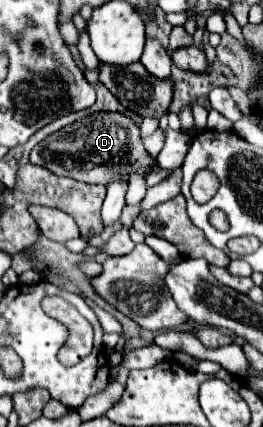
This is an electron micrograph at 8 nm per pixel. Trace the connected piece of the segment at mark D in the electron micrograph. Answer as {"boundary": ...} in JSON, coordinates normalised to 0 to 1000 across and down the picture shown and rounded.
{"boundary":[[[369,262],[217,304],[148,333],[118,351],[118,384],[171,389],[217,412],[407,436],[422,426],[490,426],[506,403],[559,412],[567,398],[597,389],[597,375],[551,351],[513,281],[452,262]]]}

